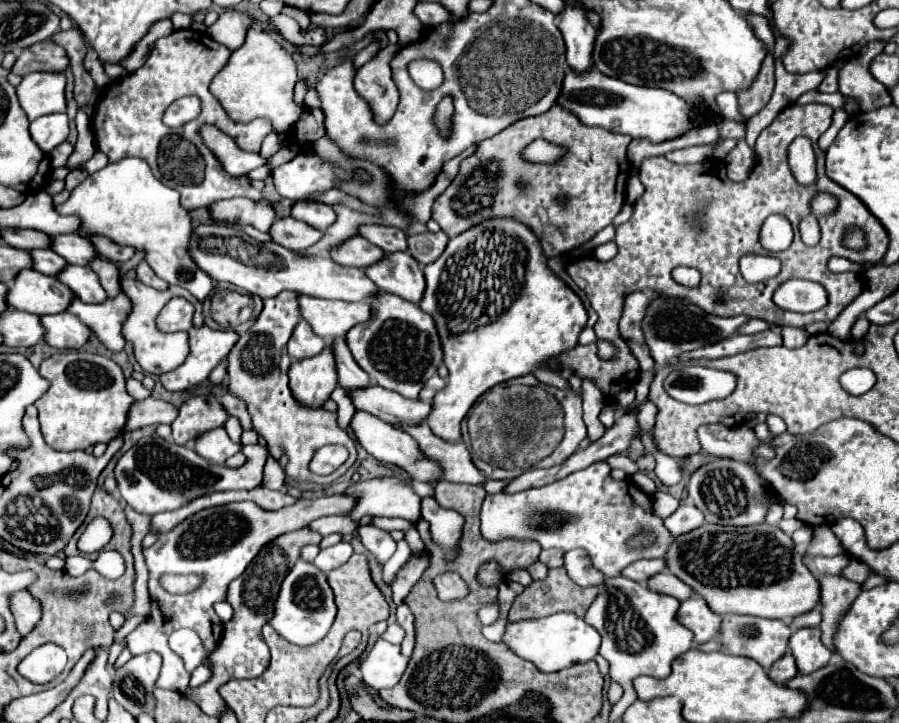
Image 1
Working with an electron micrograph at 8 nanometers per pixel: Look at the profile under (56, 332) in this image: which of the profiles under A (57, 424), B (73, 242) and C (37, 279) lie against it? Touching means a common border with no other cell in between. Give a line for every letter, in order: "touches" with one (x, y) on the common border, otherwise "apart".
A: touches (69, 349)
B: apart
C: touches (54, 314)

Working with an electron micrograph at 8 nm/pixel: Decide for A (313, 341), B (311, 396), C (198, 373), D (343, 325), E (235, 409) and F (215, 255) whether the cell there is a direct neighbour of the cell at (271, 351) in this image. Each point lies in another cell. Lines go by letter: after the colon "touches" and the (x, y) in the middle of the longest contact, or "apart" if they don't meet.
A: touches (289, 339)
B: touches (292, 392)
C: touches (234, 345)
D: touches (299, 307)
E: touches (246, 405)
F: touches (283, 291)

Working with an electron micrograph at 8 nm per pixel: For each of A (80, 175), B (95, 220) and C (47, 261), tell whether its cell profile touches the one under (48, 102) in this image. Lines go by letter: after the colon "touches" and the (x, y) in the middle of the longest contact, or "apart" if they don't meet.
A: apart
B: apart
C: apart

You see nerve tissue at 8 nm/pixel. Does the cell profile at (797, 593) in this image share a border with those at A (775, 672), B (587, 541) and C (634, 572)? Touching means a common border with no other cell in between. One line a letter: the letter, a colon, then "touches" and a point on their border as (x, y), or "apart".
A: apart
B: touches (669, 547)
C: touches (666, 563)

